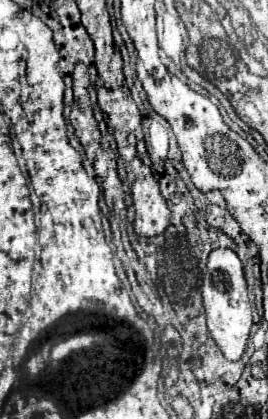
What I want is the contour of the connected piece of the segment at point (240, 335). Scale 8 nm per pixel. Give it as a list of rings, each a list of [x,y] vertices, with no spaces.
[[[217,248],[209,254],[207,260],[207,270],[209,270],[209,284],[201,284],[201,294],[203,294],[203,304],[205,304],[205,314],[207,314],[207,328],[211,330],[211,336],[215,338],[217,346],[221,348],[223,356],[227,360],[239,360],[243,356],[249,330],[251,330],[251,304],[249,304],[249,290],[245,284],[245,274],[243,274],[243,264],[237,258],[233,250],[227,248]]]

